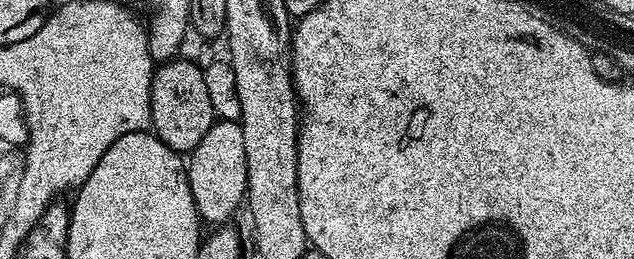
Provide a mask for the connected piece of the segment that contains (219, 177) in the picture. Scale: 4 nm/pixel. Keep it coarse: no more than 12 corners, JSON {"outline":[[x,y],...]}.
{"outline":[[215,120],[188,154],[196,211],[222,227],[246,201],[244,131]]}

